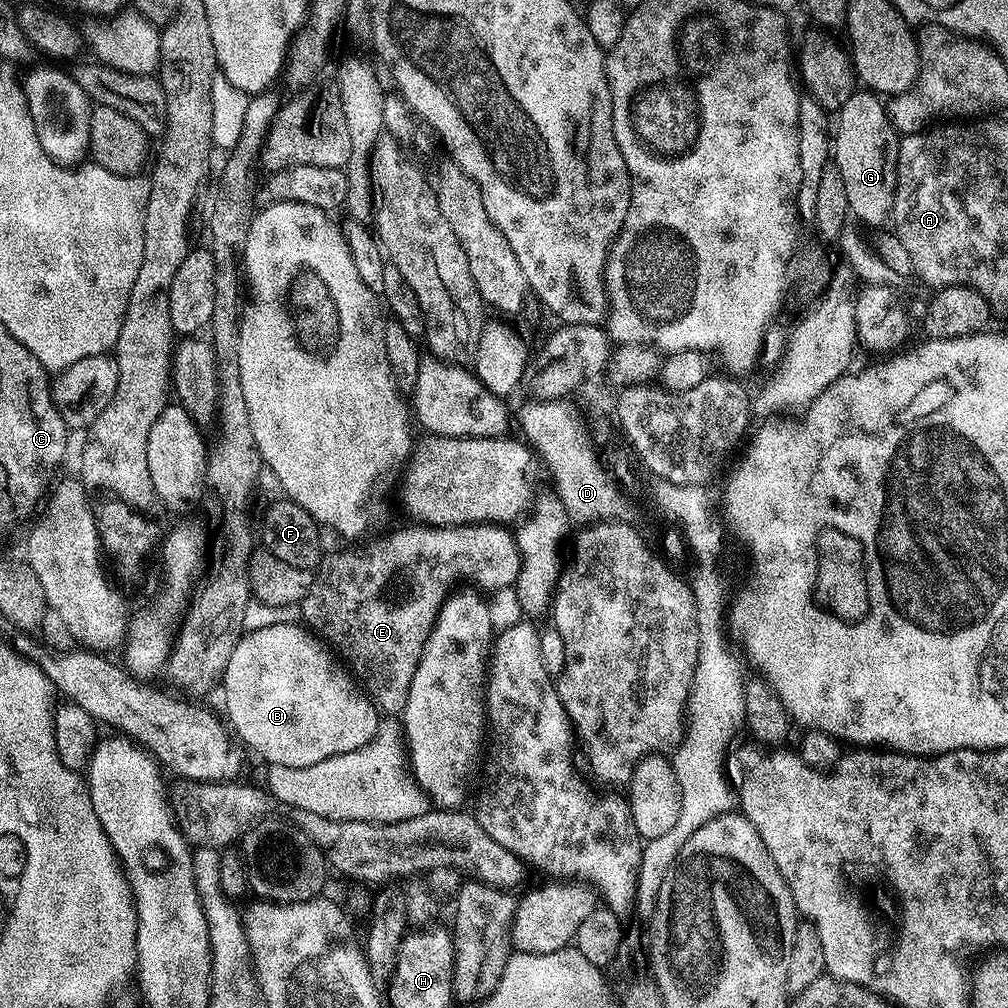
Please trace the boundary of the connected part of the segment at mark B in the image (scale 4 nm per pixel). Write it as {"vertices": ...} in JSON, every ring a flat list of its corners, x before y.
{"vertices":[[299,623,266,626,266,630,245,632,238,646,234,646,230,662,226,662,223,687,224,708,228,711,226,720,231,731,245,749,253,748,268,764,299,768,314,766,314,762,366,746,382,727,381,713,368,693,345,671,341,661]]}

